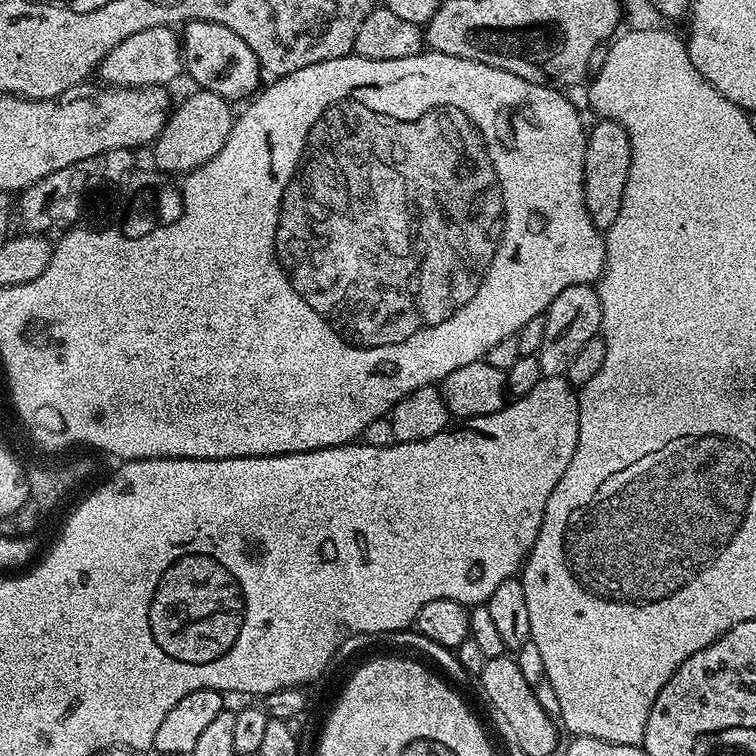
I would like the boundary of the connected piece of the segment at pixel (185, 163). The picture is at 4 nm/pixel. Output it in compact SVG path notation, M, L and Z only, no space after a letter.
M192 90L192 93L171 109L168 121L165 122L159 138L151 149L156 159L155 167L165 174L187 174L202 167L222 146L226 146L226 138L230 138L230 130L234 123L233 105L223 100L218 94L203 90Z

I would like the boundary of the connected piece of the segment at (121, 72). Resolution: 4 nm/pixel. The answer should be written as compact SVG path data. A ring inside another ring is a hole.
M153 26L151 30L141 30L139 34L126 38L126 42L114 46L114 50L110 50L110 54L106 54L100 63L98 76L105 85L113 88L158 88L172 86L183 72L184 53L177 29Z

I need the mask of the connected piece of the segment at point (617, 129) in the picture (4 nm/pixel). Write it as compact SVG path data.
M597 119L595 123L587 129L584 197L594 226L606 230L614 226L614 218L618 218L618 209L622 207L622 194L626 194L626 178L630 178L630 138L617 120Z

